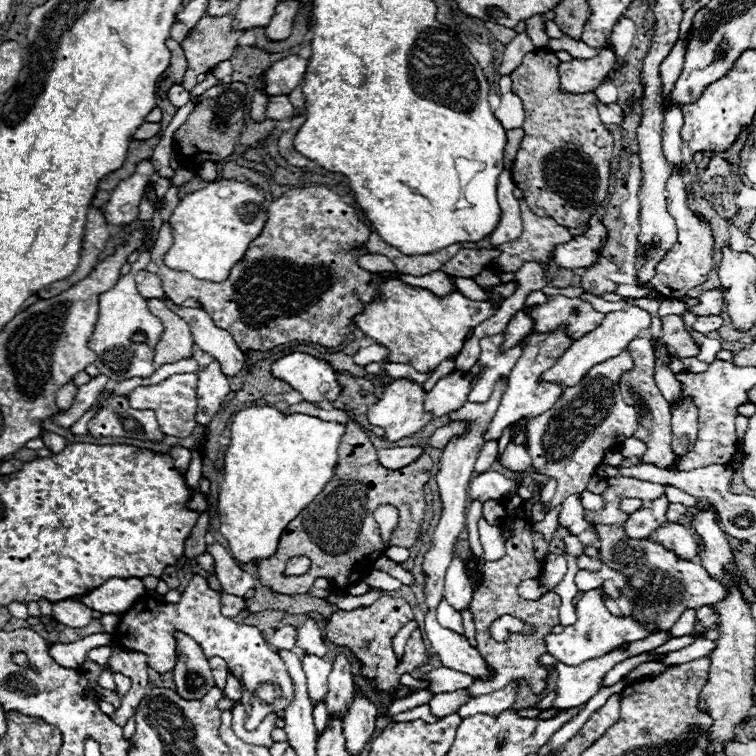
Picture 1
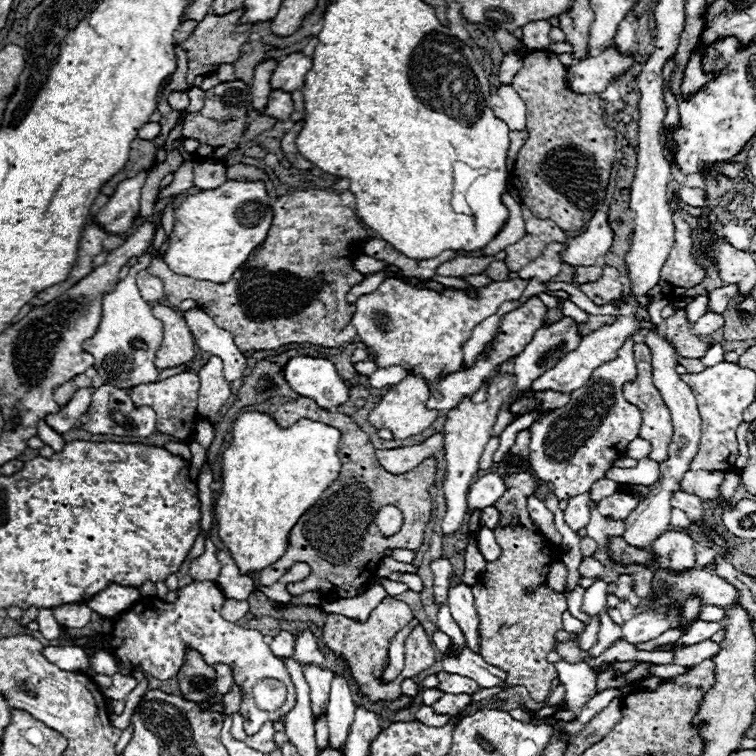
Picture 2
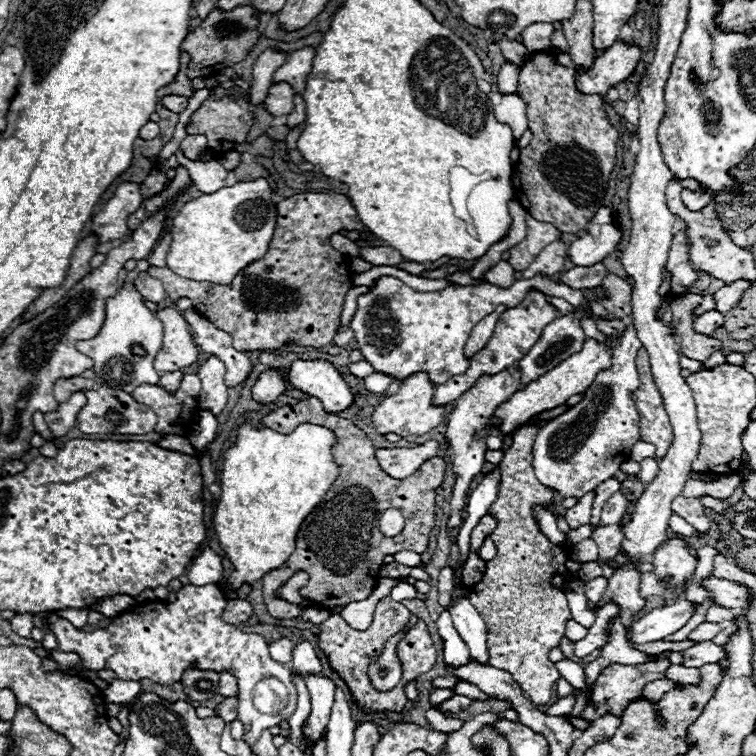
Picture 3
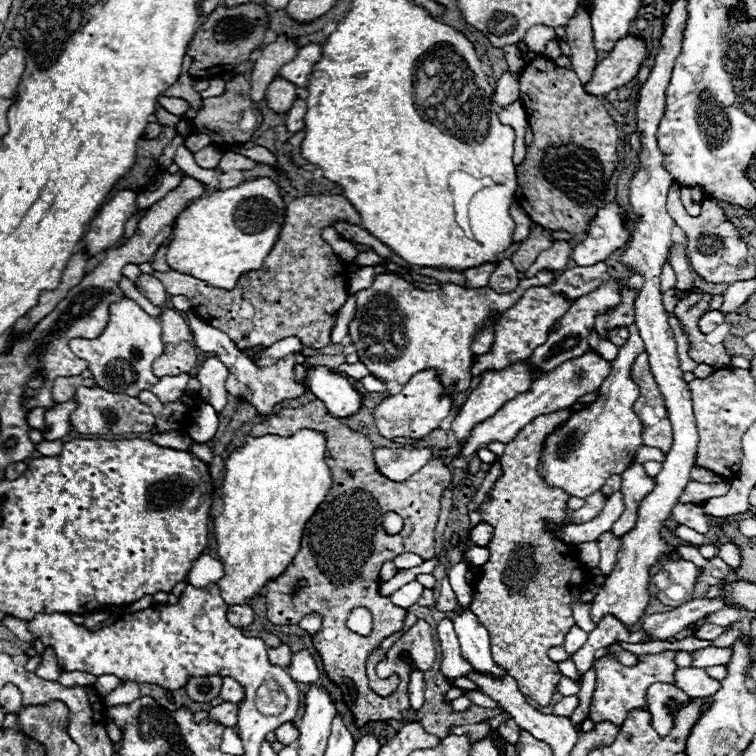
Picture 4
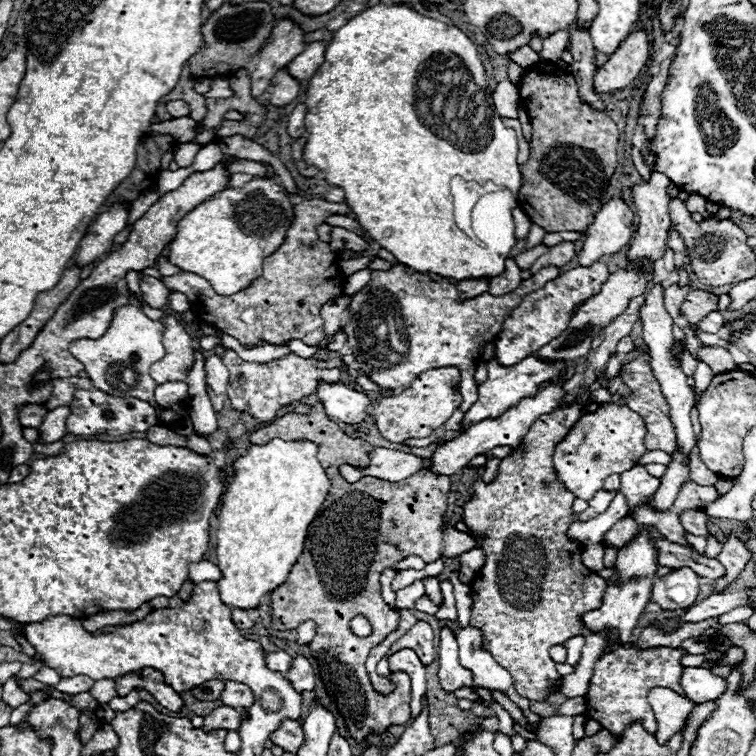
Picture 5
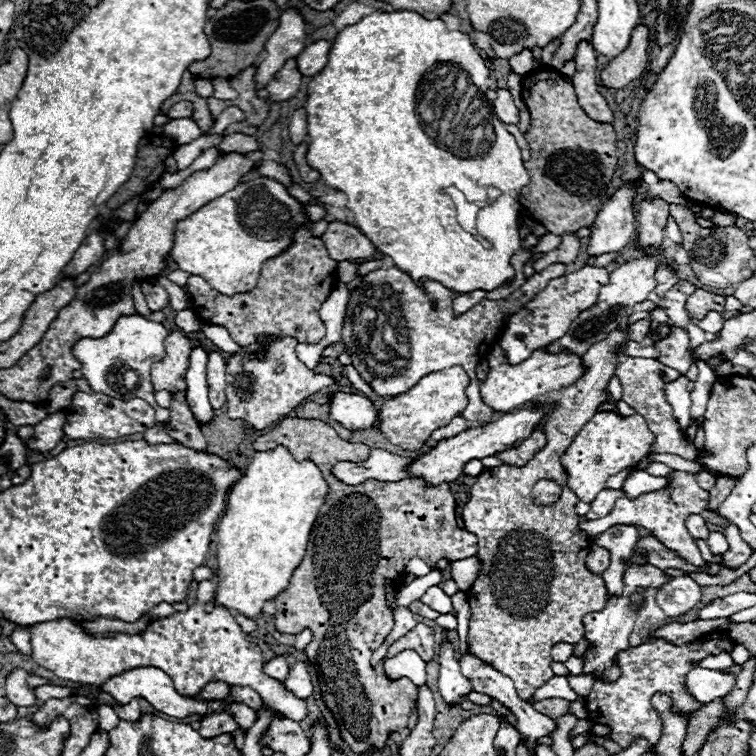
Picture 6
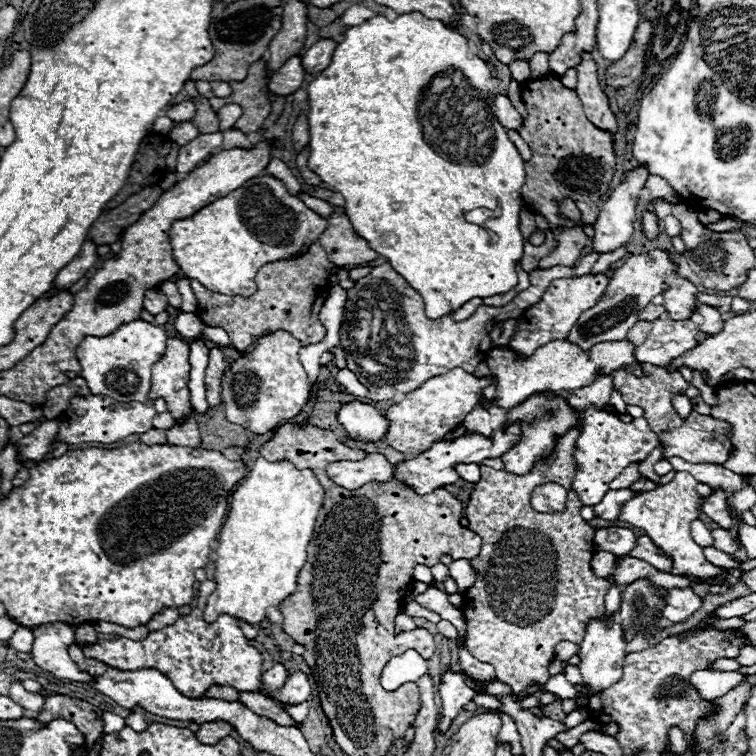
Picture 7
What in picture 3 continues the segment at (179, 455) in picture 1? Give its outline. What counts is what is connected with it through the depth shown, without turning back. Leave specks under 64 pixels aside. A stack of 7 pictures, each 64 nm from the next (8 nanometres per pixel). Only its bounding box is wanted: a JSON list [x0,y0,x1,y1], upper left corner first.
[160,436,194,456]

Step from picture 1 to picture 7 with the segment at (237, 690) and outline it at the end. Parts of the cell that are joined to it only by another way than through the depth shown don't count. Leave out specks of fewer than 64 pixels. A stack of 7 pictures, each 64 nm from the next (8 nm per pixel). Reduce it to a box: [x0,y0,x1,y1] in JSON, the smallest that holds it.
[196,720,234,744]

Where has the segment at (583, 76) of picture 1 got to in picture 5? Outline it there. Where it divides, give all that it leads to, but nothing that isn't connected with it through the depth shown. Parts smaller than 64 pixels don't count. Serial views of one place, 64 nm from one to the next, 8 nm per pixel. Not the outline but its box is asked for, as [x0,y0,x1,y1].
[594,30,650,94]

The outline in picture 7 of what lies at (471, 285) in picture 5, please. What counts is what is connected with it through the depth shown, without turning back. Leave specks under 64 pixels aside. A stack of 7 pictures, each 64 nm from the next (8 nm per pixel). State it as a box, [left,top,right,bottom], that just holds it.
[452,298,482,322]

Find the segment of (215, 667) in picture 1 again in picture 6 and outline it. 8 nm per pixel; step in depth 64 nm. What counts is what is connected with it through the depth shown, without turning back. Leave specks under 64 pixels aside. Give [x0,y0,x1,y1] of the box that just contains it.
[224,686,262,710]

